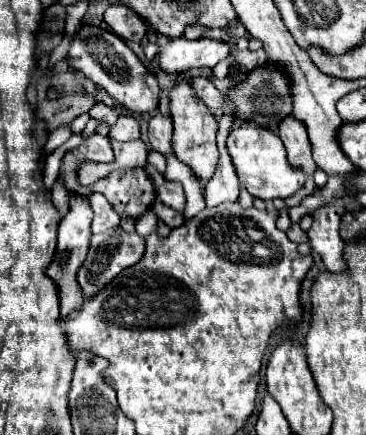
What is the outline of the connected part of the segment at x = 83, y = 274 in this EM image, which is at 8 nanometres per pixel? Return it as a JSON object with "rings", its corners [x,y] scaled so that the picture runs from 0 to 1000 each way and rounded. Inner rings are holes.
{"rings":[[[309,524],[287,538],[254,538],[243,584],[210,625],[210,648],[227,662],[232,680],[254,680],[260,671],[270,671],[270,662],[281,662],[281,653],[298,653],[331,621],[352,616],[358,607],[374,607],[391,593],[391,579],[396,552],[380,538],[336,533],[336,524]]]}

